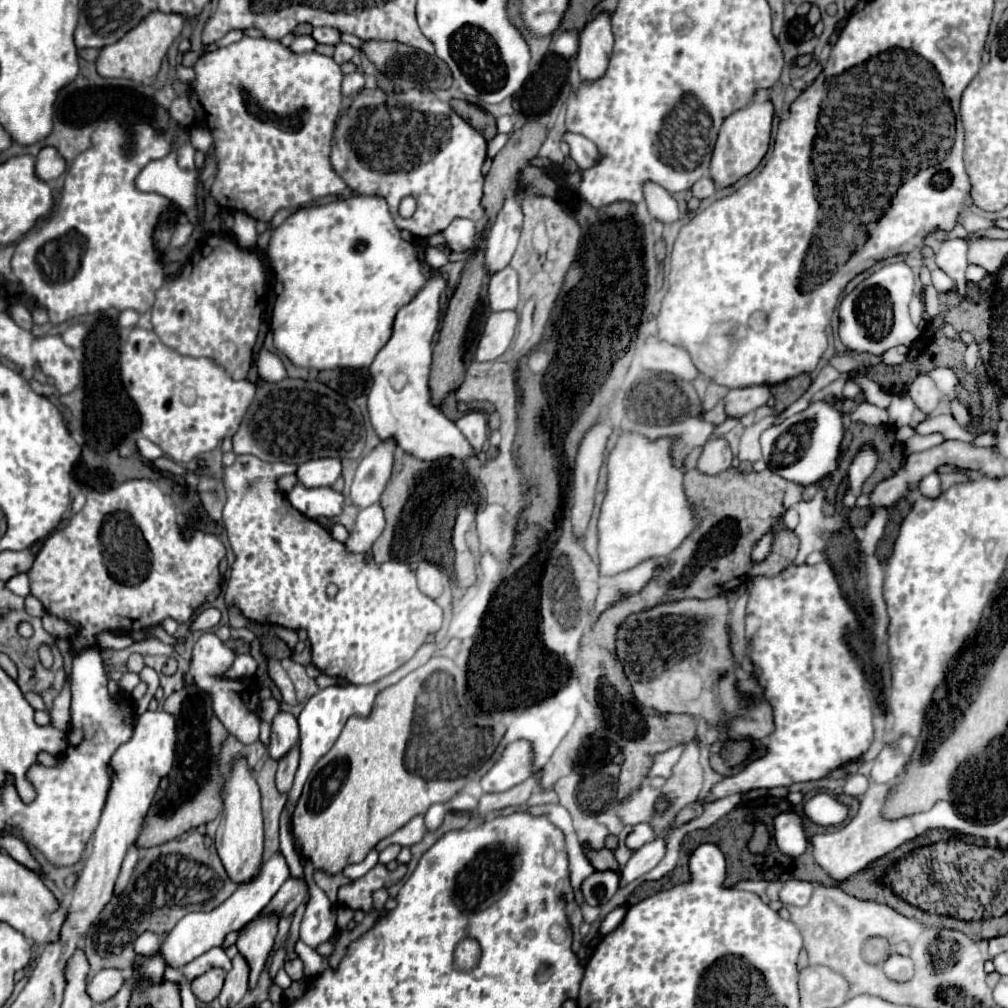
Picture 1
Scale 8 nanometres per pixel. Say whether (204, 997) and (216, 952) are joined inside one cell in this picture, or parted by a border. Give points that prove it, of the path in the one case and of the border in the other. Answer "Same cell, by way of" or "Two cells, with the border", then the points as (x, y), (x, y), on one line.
Two cells, with the border (190, 982), (194, 981), (195, 977), (203, 975), (203, 973), (210, 971), (212, 968), (223, 969), (223, 971), (226, 972)

